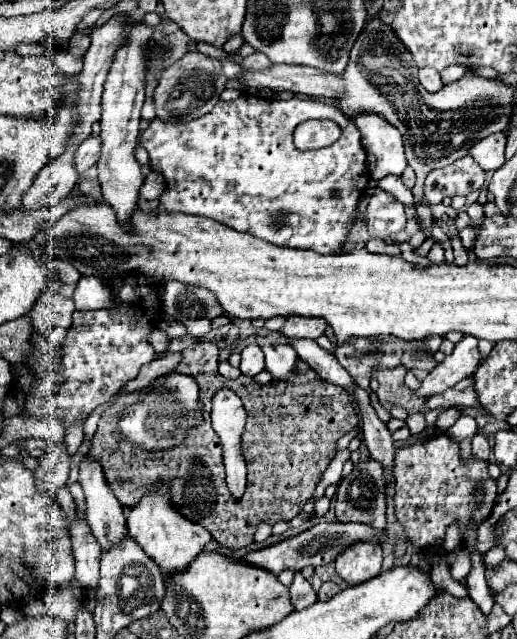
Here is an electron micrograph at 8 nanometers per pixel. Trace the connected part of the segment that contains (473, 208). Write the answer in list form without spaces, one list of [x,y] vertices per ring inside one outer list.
[[[474,201],[468,209],[466,209],[466,213],[470,215],[470,219],[472,219],[472,225],[474,227],[482,227],[482,217],[484,217],[484,205],[480,205],[478,201]]]

